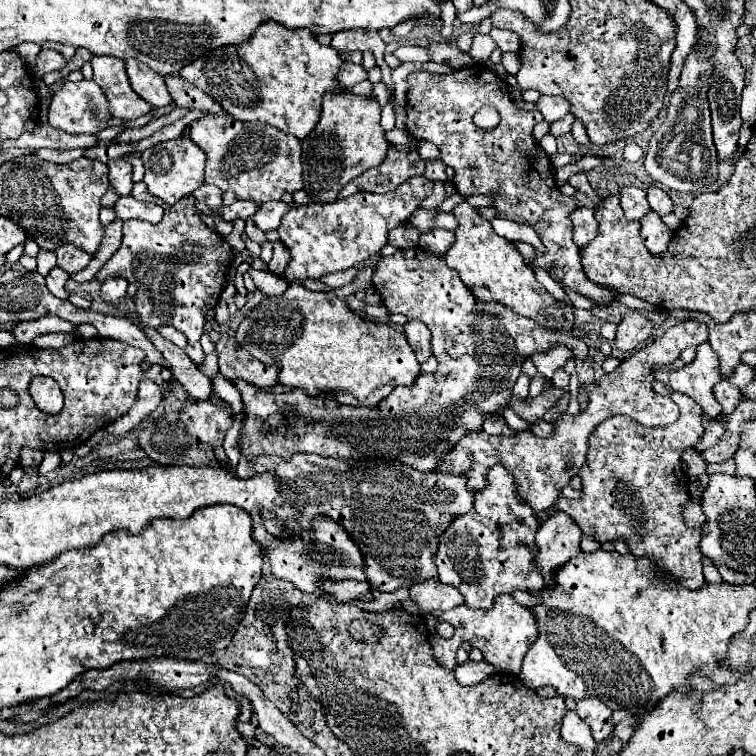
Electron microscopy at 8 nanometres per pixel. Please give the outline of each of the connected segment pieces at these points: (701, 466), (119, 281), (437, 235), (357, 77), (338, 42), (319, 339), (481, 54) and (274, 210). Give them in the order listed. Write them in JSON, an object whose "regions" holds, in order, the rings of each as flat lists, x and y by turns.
{"regions":[[[688,449,688,451,682,453,682,465,684,465,684,471,686,471,686,475,690,479,700,477,700,475,706,473,704,459,700,459,700,453,694,453,692,449]],[[110,277,101,286,100,296,104,302,117,307,120,299,127,295,128,281,124,277]],[[432,229,424,235,420,235,420,241,418,245,422,249,426,249,428,253,446,253,448,247,452,247,454,243,454,231,446,231,446,229]],[[346,61,342,67,340,67,340,73,338,73,338,81,340,85,344,85,346,89,352,89,356,83,368,79,368,73,362,69,362,65,356,65,352,61]],[[354,29,354,31,340,31,332,37,330,43,338,53,352,53,352,51,372,51,374,59,381,70,381,81,394,94,395,85,391,78,392,69,384,61,384,47,386,43,380,39,378,31,368,31,368,29]],[[372,261,368,267,360,269,352,283,332,289,328,293,308,291,298,283,292,283,282,297,266,297,256,309,250,311,246,319,242,319,236,341,252,353,262,363,272,363,280,367,280,383,286,387,304,389,306,395,332,395,338,403,352,405,352,407,374,407,384,397,392,393,398,385,414,385,416,377,420,375,420,363,414,357,412,347,408,345,402,331,396,331,382,323,366,321,354,315,348,305,348,293,356,293,358,289,366,289,372,283,372,273,378,261]],[[474,35,474,43,470,49,470,57,474,61,486,61,490,57,490,53,496,49,496,43,490,39,490,35]],[[270,201,270,203,262,203,260,209,250,217,254,221,254,225,258,229,262,229,264,233,266,231,272,231,272,229,278,229,280,227,280,219,284,217,284,213,288,209,292,209,294,205,286,205,282,201]]]}

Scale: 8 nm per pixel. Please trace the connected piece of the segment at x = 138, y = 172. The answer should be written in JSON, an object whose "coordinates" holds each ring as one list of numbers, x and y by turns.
{"coordinates":[[138,153,136,157,130,157,130,155,128,155,128,161,132,163,133,182,142,181,142,177,144,177,144,163,142,163,142,159,140,159,140,153]]}

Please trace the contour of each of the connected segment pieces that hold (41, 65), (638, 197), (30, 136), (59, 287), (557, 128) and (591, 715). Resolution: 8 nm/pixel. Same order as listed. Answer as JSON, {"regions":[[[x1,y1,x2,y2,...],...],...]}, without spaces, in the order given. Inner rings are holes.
{"regions":[[[40,51,38,57,36,57,36,71,38,75,44,75,44,73,50,73,50,71,60,71,66,67,66,59,58,53,58,51]],[[622,187,620,205,624,209,626,219,632,219,632,221,640,221,650,211,650,205,646,201,646,191,638,187]],[[38,123,34,131,22,133,18,139,4,141,2,151,20,147,20,149,40,149,40,147,50,147,50,149,88,149,98,143,98,137,92,135,70,135,66,131,58,131,46,123]],[[58,266,54,267,45,277,50,292,62,300,66,300,69,297,69,293,65,289,65,283,69,278,70,275]],[[568,113,566,117,562,117,562,119,558,119,558,121,554,121,554,123,550,125,550,135,554,135,554,137,560,137,560,135,566,135,566,133,570,133,570,127,572,127,572,123,574,123,574,115,572,115,572,113]],[[596,697,592,699,582,699,576,703,576,711,580,719,584,719,590,725,592,737,602,743,612,737,614,733,614,723,612,723,612,711]]]}

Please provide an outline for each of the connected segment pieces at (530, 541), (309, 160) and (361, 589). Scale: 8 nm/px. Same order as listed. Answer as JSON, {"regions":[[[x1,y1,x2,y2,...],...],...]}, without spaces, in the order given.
{"regions":[[[500,463,488,471,488,485,476,495,472,511,456,517,442,533,436,567,440,583,456,587,468,607,490,609,502,593,514,593,518,589,538,591,544,587,544,579,534,565,534,555,538,553,534,543,538,521,530,505,516,495,514,477]],[[326,93,322,97,322,115,314,131,302,141,302,181,312,203,332,203,348,181,370,167,378,167,386,157,388,141,380,127,380,105,376,99,354,93]],[[338,581,338,583,326,583,326,591,340,603,352,603,352,601,372,601,372,585,370,581]]]}

